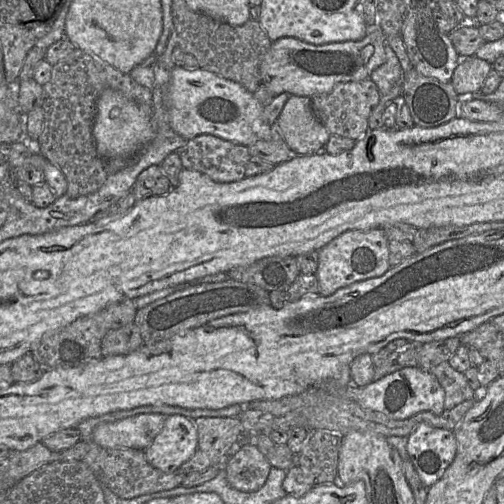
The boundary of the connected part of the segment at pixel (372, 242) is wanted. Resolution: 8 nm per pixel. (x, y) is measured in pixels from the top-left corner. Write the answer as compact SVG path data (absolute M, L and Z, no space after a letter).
M382 228L348 230L331 240L319 250L316 271L319 294L330 296L340 288L385 274L391 267L388 244L389 240Z

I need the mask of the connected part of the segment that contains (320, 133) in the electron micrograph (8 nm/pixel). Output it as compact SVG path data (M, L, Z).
M290 95L275 127L280 131L293 155L314 154L326 145L330 133L316 118L311 98Z

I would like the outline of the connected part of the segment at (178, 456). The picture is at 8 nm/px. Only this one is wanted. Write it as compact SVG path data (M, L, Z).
M168 415L163 429L144 453L146 460L154 468L172 473L197 450L198 434L195 420L181 415Z

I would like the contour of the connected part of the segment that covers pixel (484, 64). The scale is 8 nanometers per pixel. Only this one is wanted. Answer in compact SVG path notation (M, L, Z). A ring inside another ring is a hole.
M476 56L461 57L459 64L453 72L451 84L458 95L479 91L492 64Z

